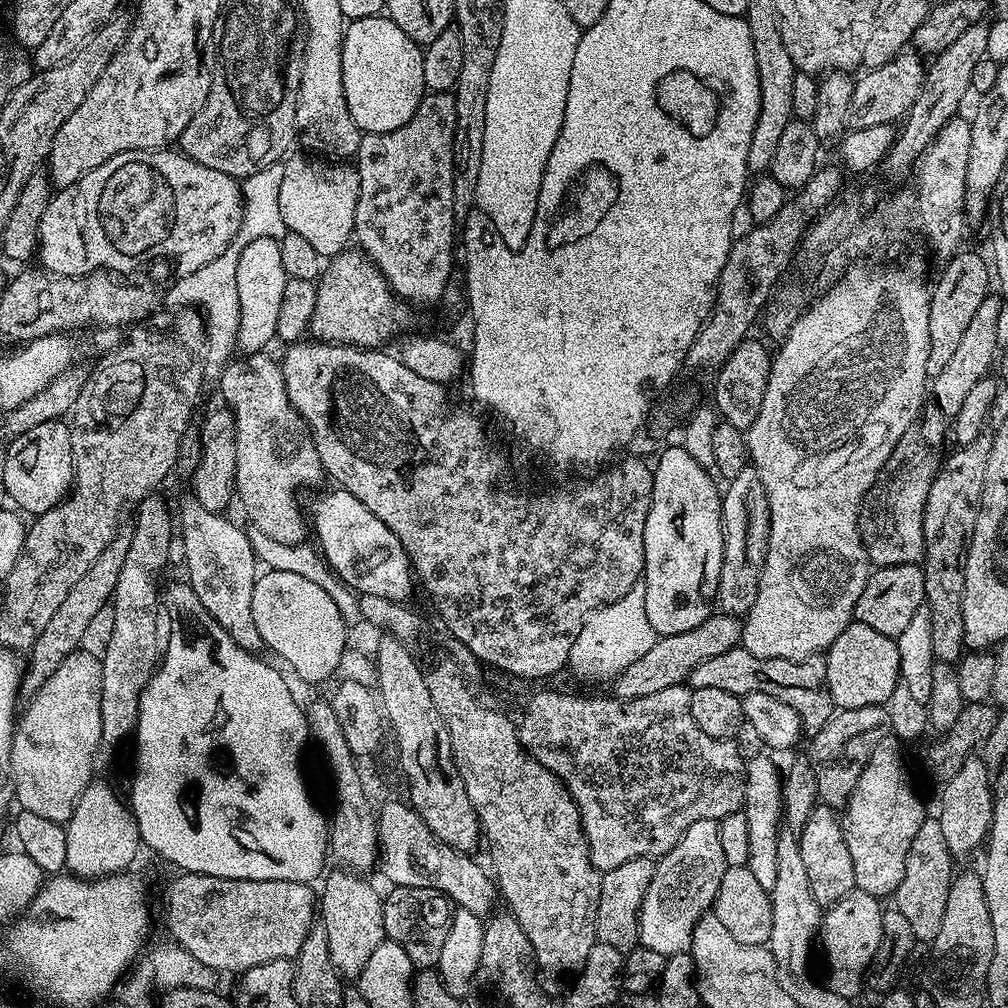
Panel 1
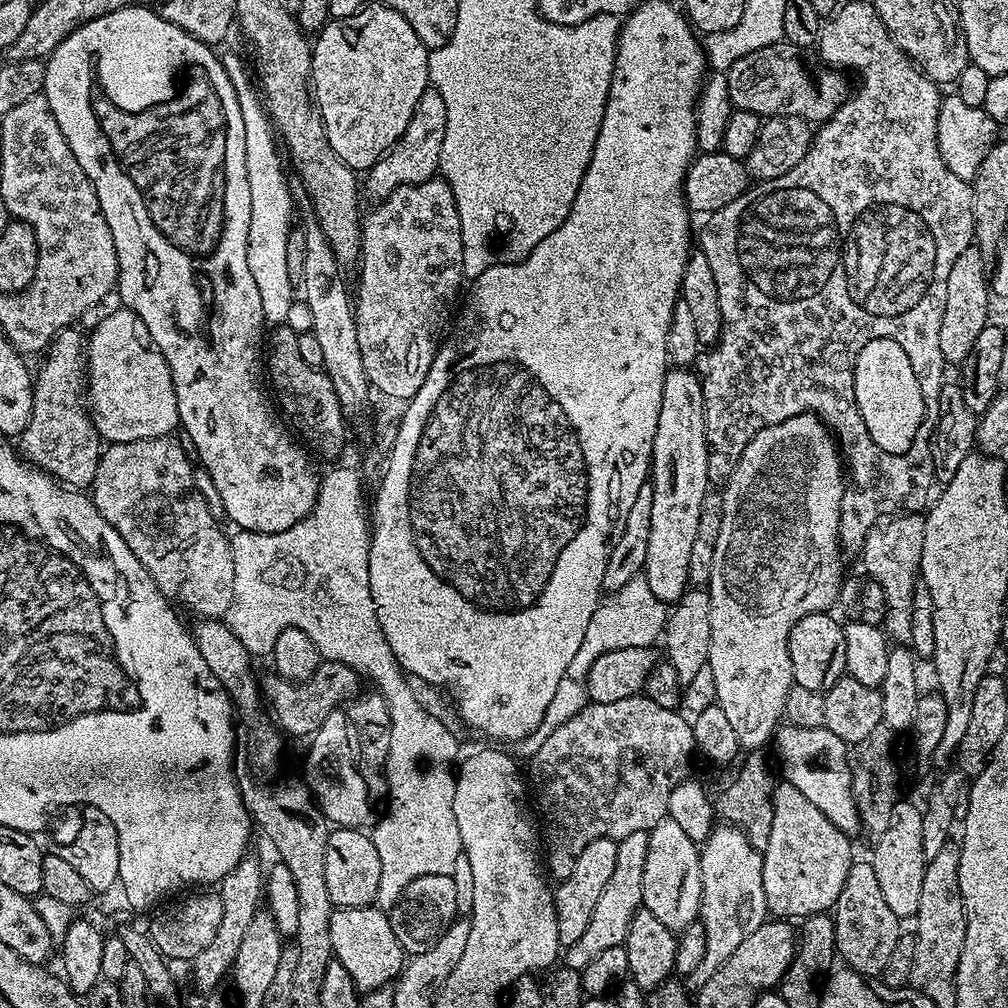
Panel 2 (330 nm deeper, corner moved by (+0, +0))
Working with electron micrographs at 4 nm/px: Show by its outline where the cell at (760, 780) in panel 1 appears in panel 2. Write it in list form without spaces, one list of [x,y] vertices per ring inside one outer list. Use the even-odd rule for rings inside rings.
[[[725,823],[713,827],[712,833],[709,834],[699,851],[702,894],[698,923],[706,930],[706,955],[702,957],[702,962],[698,962],[698,966],[694,966],[694,970],[686,978],[687,983],[696,990],[701,988],[722,967],[722,962],[726,962],[726,958],[730,958],[730,954],[734,954],[734,950],[738,950],[738,946],[742,946],[742,942],[746,942],[746,938],[750,934],[754,934],[754,930],[758,930],[758,926],[765,924],[770,916],[766,906],[766,890],[762,890],[764,857],[761,849],[750,846],[748,836],[742,829]]]

